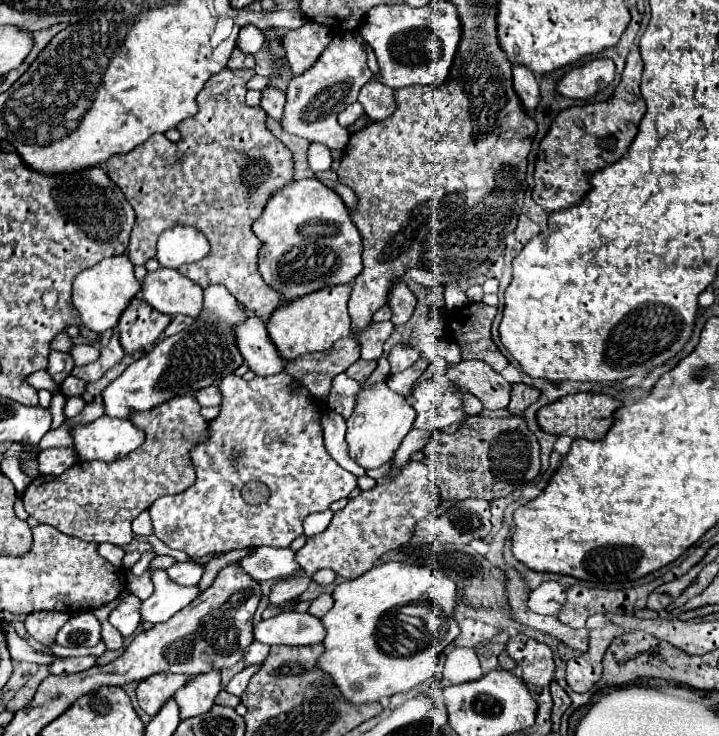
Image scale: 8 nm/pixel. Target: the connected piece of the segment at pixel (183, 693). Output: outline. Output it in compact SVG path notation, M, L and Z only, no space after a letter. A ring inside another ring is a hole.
M213 670L199 676L191 676L189 682L175 694L175 700L181 710L181 720L207 714L213 708L219 692L221 692L221 672Z

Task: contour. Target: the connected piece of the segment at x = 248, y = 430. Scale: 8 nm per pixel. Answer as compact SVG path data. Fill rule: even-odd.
M233 374L221 380L221 414L211 420L211 438L191 452L197 472L195 484L181 494L157 498L149 508L153 532L161 542L169 548L183 550L193 560L235 548L287 548L297 536L303 534L303 518L307 514L323 512L331 502L349 496L349 492L357 486L357 476L343 470L329 456L323 446L323 432L319 426L321 404L311 398L303 386L299 390L291 390L293 382L295 380L289 374L265 378L255 376L251 382L245 382ZM247 482L265 484L269 488L269 498L261 504L247 504L241 494Z

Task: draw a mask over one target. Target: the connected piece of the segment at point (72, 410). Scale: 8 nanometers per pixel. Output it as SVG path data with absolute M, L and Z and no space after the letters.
M70 397L64 407L64 416L66 419L78 415L84 407L84 400L81 397Z

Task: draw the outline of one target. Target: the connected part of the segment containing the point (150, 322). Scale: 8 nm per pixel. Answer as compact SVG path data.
M133 298L119 318L119 338L125 352L151 350L163 330L169 326L171 316L159 314L143 298Z

